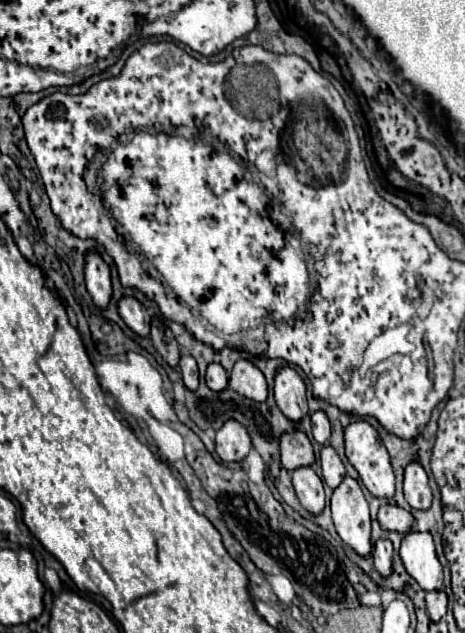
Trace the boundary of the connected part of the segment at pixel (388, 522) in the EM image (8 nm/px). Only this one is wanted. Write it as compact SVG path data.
M385 503L379 509L379 525L385 531L397 531L397 533L405 535L413 527L413 515L397 505Z

